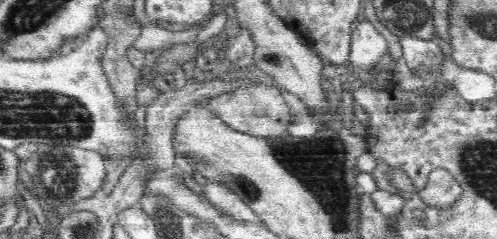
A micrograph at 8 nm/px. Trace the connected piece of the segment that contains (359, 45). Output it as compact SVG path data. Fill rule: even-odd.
M362 18L361 23L353 26L349 54L349 62L353 67L366 69L378 66L386 50L388 50L386 39L366 18Z

